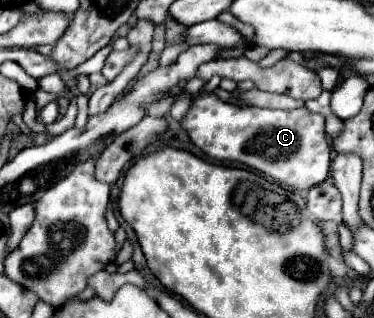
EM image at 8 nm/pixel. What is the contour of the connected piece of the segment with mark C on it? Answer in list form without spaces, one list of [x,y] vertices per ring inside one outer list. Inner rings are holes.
[[[206,94],[188,110],[182,128],[210,158],[240,162],[290,188],[308,190],[326,180],[330,170],[330,142],[324,132],[324,116],[306,108],[268,110],[258,106],[234,106]]]

